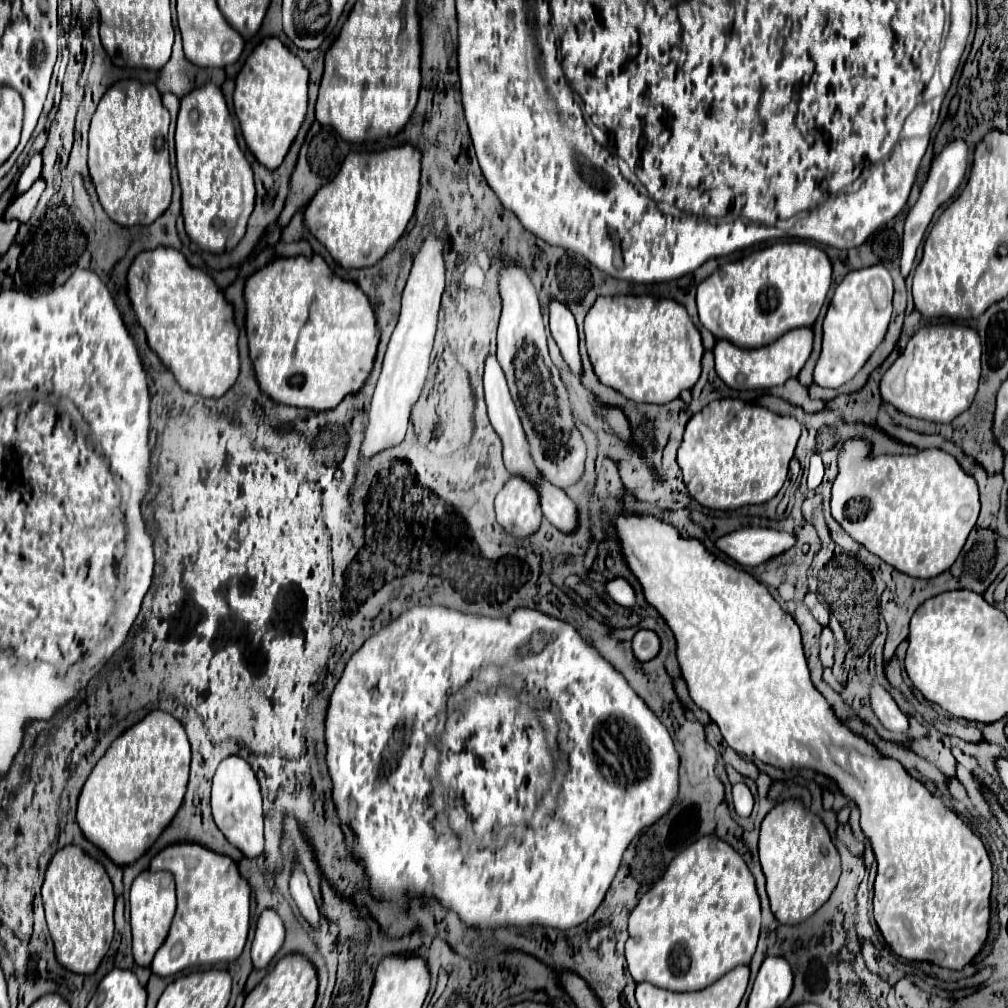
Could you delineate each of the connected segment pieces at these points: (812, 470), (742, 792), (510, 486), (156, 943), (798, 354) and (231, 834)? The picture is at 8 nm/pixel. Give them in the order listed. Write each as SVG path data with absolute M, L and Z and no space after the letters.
M819 454L811 456L811 466L809 466L809 474L807 474L807 486L809 490L815 490L823 480L823 462Z
M743 782L733 786L733 806L735 806L735 812L743 818L749 816L753 810L753 794L749 792L749 788Z
M511 476L511 480L495 498L495 514L497 522L507 534L515 538L527 538L541 526L539 494L523 478Z
M141 872L131 886L131 932L133 932L133 958L137 966L147 968L165 942L173 914L175 914L175 882L169 872Z
M799 328L783 334L783 338L755 350L739 348L727 340L717 340L713 354L715 354L715 370L717 376L735 390L757 390L757 388L773 388L781 386L789 378L795 378L803 364L807 362L813 346L813 330Z
M229 756L219 764L213 778L211 808L213 808L213 818L215 818L217 828L235 848L239 848L247 858L257 858L263 852L261 790L259 790L255 772L243 758Z

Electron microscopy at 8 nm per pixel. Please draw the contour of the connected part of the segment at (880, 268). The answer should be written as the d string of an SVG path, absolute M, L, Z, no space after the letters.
M883 264L849 272L835 288L823 322L823 350L817 360L813 382L821 388L839 388L849 382L883 340L891 318L893 282Z

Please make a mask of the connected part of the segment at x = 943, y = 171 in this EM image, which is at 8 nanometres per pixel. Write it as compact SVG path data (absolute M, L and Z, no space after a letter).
M953 140L953 142L949 142L949 144L943 148L941 154L937 154L937 156L933 158L929 176L927 176L925 184L921 186L919 200L917 200L917 204L909 210L907 220L905 220L905 232L903 232L903 244L901 244L901 250L903 250L903 254L901 254L901 276L903 276L903 278L907 278L907 274L909 274L911 266L913 266L915 250L917 250L917 246L921 244L923 234L925 234L925 230L927 230L927 226L929 226L933 214L935 214L935 210L937 210L943 202L947 202L947 200L957 192L959 184L963 182L965 170L967 170L967 154L969 154L969 152L967 152L967 144L965 144L963 140Z

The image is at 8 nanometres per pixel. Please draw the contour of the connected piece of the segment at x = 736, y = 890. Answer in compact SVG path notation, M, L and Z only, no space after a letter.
M715 834L703 836L671 860L663 878L639 900L629 916L629 940L625 942L627 968L635 982L649 982L671 992L695 992L711 986L739 964L749 964L757 948L761 906L755 878L745 860Z

